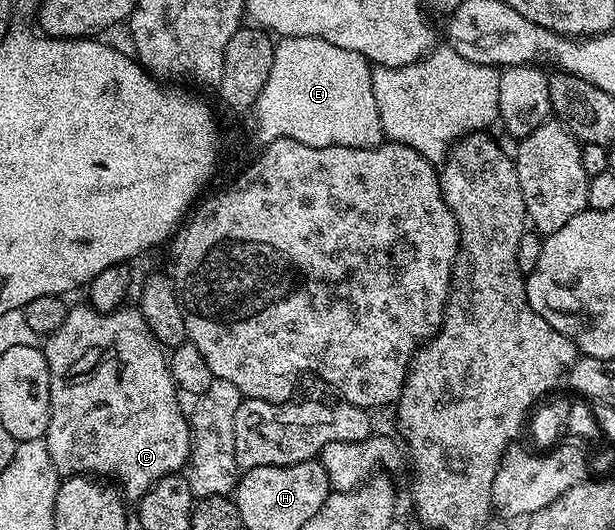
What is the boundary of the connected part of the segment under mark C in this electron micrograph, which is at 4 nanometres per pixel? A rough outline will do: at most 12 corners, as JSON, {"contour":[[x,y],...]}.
{"contour":[[140,309],[43,339],[61,475],[139,500],[192,457]]}

